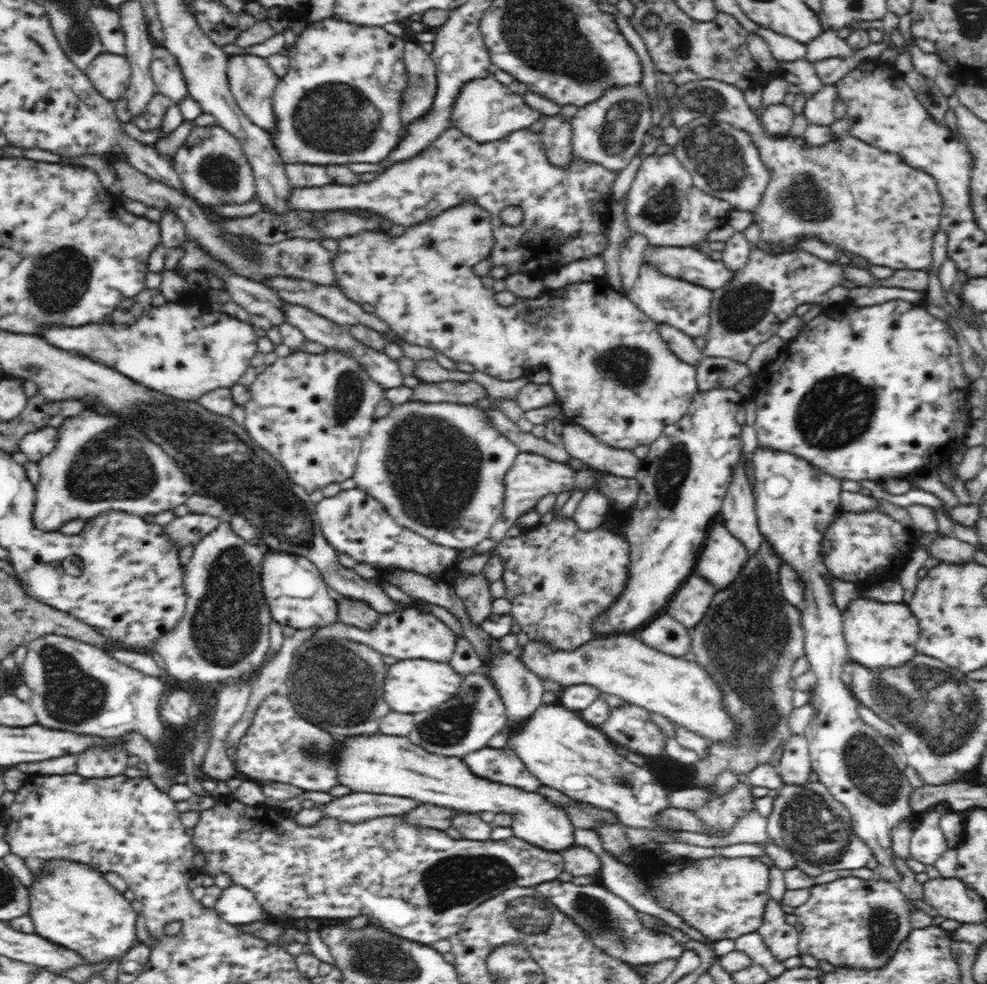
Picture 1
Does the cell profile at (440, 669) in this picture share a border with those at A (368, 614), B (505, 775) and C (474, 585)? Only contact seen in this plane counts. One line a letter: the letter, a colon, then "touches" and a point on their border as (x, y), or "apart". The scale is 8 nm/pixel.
A: apart
B: apart
C: apart

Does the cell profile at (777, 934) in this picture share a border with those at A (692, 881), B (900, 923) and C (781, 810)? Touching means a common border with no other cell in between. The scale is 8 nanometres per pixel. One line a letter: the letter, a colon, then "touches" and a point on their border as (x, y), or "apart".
A: touches (763, 914)
B: touches (798, 943)
C: apart

